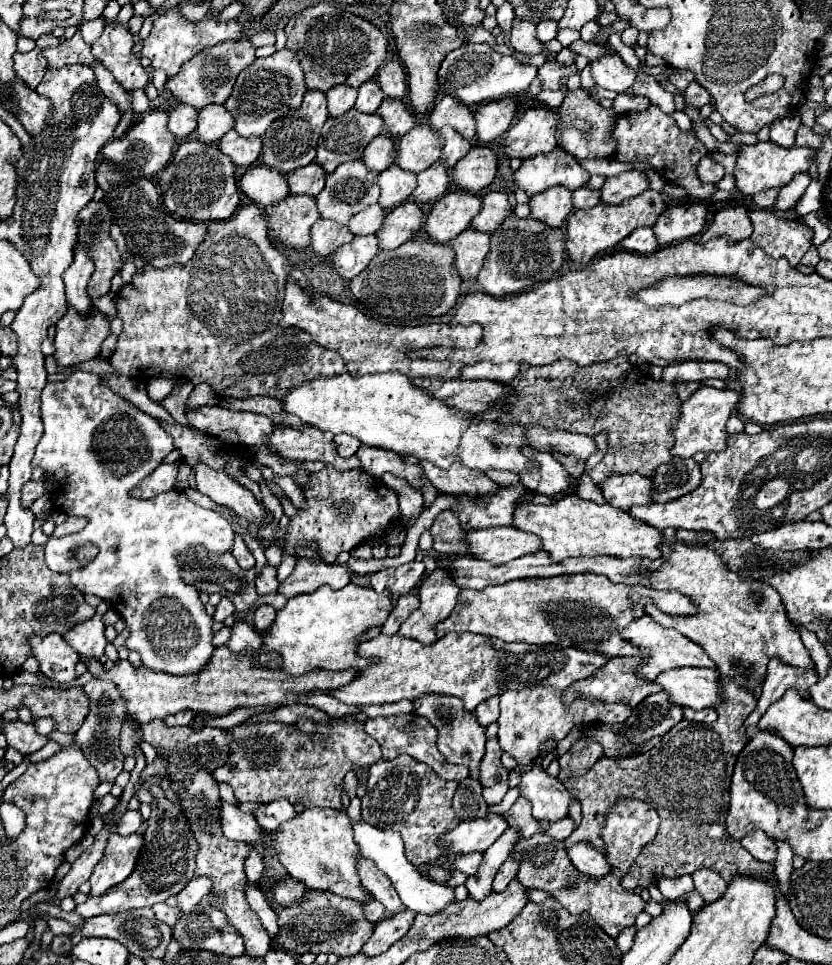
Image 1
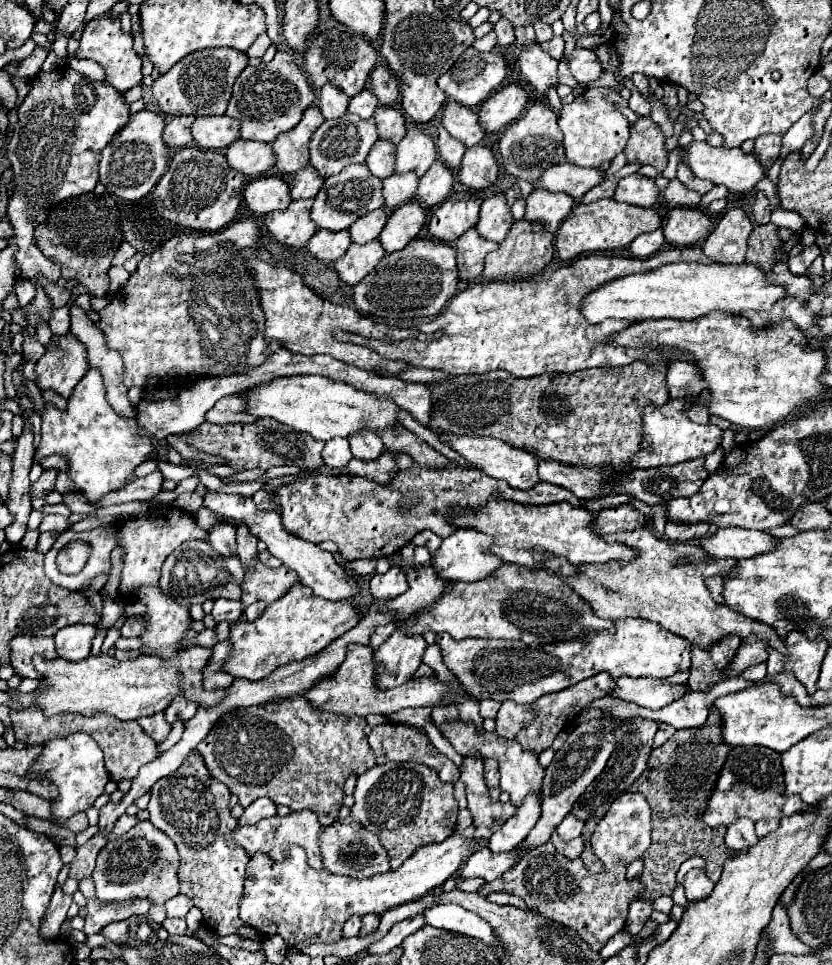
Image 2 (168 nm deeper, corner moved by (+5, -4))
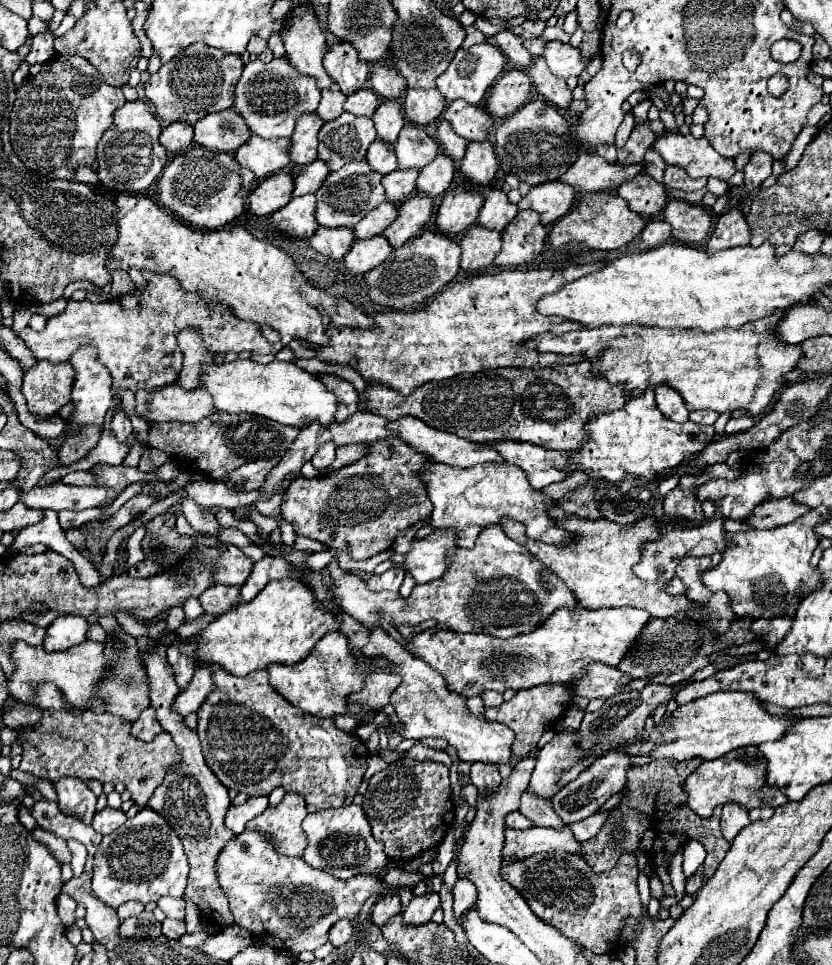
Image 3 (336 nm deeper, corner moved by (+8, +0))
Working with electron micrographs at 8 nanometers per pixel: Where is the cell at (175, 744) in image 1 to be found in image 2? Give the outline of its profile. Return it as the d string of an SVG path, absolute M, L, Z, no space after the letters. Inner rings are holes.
M156 714L150 718L140 718L138 724L142 726L142 730L154 740L154 742L162 742L168 738L170 734L170 724L164 720L164 714Z

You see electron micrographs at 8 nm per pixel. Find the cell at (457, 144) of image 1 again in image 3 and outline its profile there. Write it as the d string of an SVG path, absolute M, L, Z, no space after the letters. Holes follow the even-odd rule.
M447 120L441 122L437 136L439 136L439 142L441 142L441 146L443 146L443 152L445 152L447 156L453 156L455 162L459 162L459 160L465 156L467 140L461 138L461 136L457 136Z

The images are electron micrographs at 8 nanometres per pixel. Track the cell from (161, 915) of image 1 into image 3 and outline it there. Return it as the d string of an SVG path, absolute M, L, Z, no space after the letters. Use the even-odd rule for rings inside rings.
M171 918L163 920L163 936L179 938L183 934L185 934L185 922L183 920L171 920Z

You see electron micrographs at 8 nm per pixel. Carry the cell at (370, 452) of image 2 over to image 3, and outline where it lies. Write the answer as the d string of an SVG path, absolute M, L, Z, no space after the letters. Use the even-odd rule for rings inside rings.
M319 374L319 378L323 380L325 388L331 390L333 394L337 394L337 412L335 418L337 422L347 420L353 412L357 412L357 390L353 388L351 382L335 376L335 374Z

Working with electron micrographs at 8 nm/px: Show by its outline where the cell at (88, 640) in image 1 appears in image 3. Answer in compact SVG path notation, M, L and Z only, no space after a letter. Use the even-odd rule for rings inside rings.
M57 616L45 630L43 648L47 652L61 652L69 650L85 640L85 632L89 628L89 622L81 616Z

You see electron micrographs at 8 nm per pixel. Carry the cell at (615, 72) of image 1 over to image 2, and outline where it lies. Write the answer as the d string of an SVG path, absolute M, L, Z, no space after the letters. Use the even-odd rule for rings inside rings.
M576 48L568 60L570 70L574 74L574 78L582 84L590 84L592 80L598 80L604 74L604 68L600 66L596 54L592 50L584 50L584 48Z

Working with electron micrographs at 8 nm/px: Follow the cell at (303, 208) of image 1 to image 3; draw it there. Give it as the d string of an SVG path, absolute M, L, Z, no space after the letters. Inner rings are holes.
M315 194L291 198L291 202L285 208L277 210L271 216L273 226L287 232L293 238L311 238L319 228L319 222L315 218L315 202Z

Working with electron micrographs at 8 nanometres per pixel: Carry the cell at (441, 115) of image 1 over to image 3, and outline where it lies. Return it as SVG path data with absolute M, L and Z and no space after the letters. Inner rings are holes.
M455 100L443 110L443 118L451 122L453 130L465 140L485 140L489 136L489 128L493 126L493 118L483 106L473 106L465 100Z

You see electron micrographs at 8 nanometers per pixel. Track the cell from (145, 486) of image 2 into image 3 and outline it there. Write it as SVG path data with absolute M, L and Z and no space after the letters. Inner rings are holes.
M55 482L49 486L33 486L29 492L19 492L19 502L27 504L27 508L43 508L43 510L85 510L99 506L105 498L105 488L99 486L71 486L63 482Z

